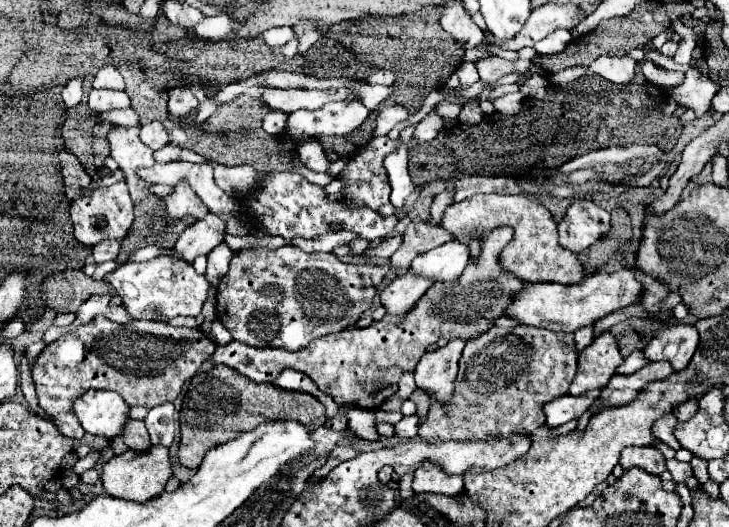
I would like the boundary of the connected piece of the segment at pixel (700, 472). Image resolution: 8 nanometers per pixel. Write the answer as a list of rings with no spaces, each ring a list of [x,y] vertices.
[[[693,458],[691,460],[691,466],[693,466],[693,476],[701,482],[703,480],[703,484],[709,480],[709,472],[707,472],[707,462],[703,460],[703,458]]]

